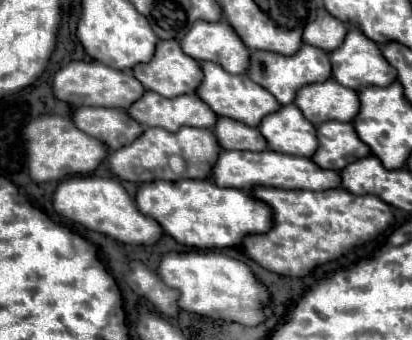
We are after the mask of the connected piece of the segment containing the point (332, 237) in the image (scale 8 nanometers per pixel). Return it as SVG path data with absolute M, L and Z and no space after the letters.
M257 188L255 198L267 202L273 208L275 226L269 234L245 236L243 246L259 266L291 278L305 278L317 266L333 262L353 248L375 240L393 222L393 210L377 196L357 196L345 188L333 188L323 192L311 190L281 190L281 188Z

